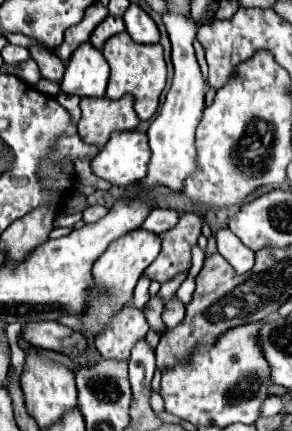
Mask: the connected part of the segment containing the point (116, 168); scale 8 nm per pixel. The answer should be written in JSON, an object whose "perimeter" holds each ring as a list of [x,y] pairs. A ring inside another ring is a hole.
{"perimeter":[[[144,132],[112,134],[108,144],[92,160],[92,172],[112,186],[130,186],[144,178],[148,154],[150,148]]]}

